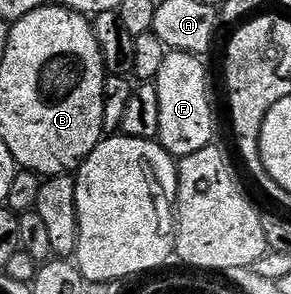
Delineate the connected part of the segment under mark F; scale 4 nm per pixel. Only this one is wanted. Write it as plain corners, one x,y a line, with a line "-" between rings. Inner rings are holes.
167,52
164,67
160,67
157,79
160,95
160,131
157,142
170,152
171,157
181,159
204,151
214,140
214,101
210,98
210,81
206,78
207,62
191,53

